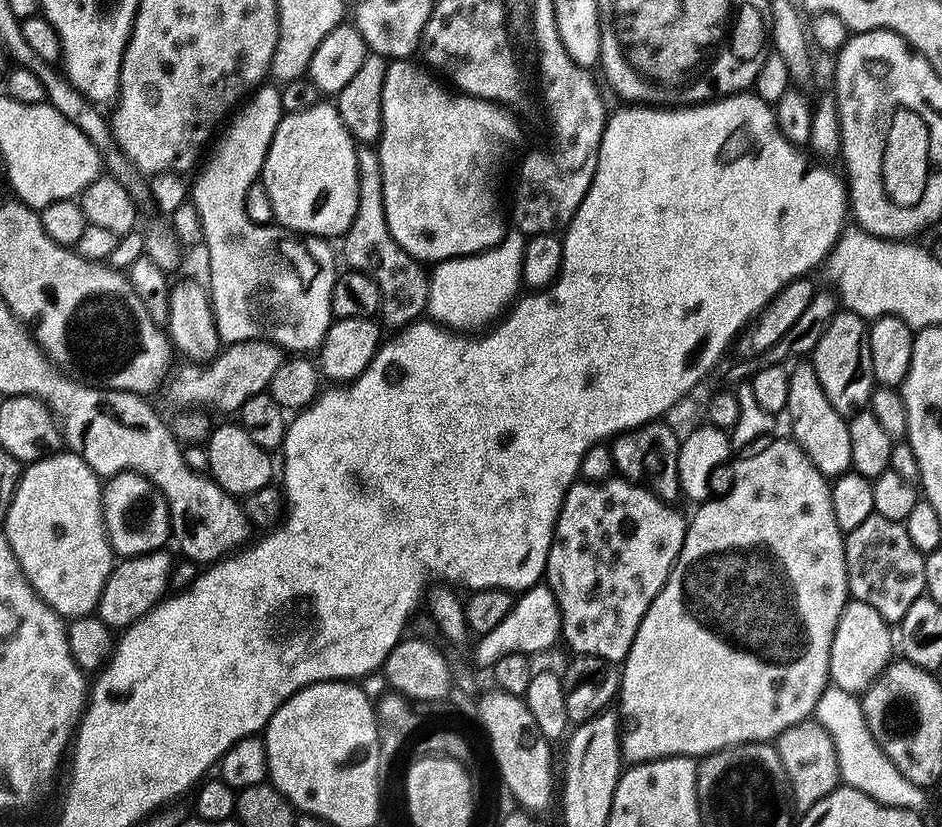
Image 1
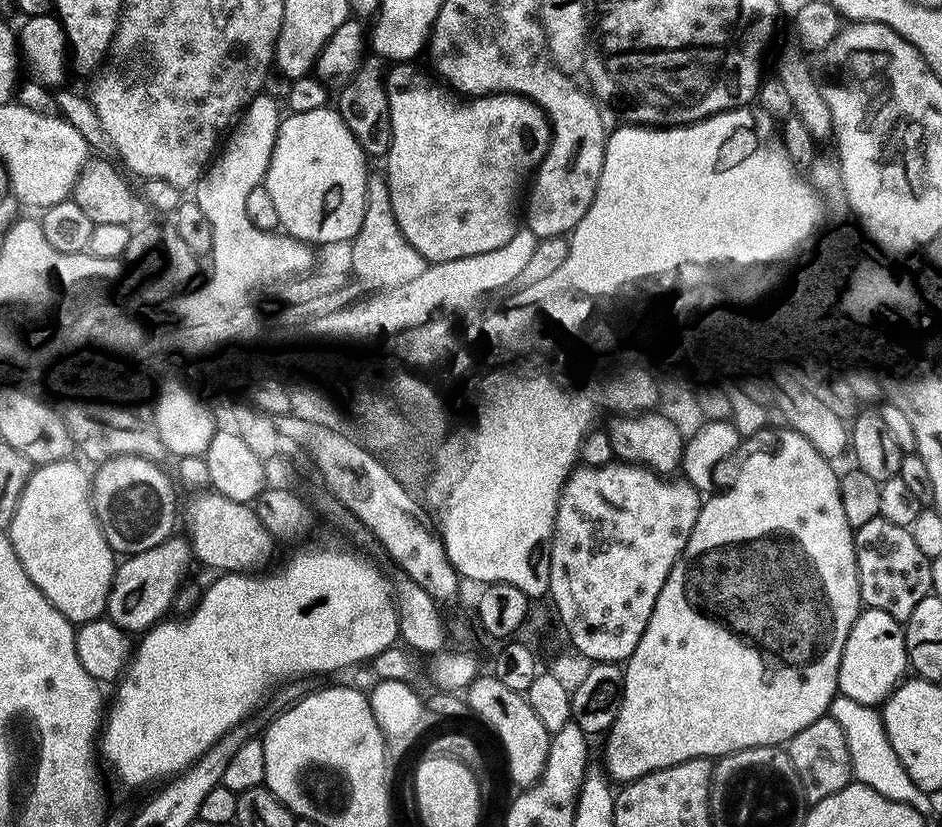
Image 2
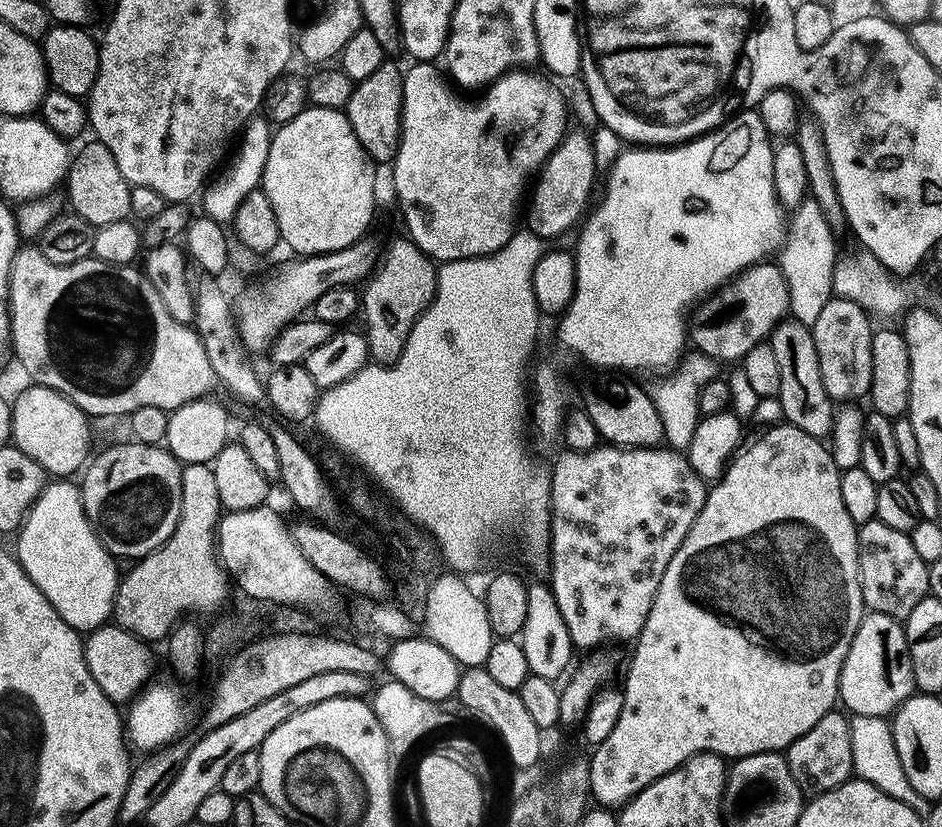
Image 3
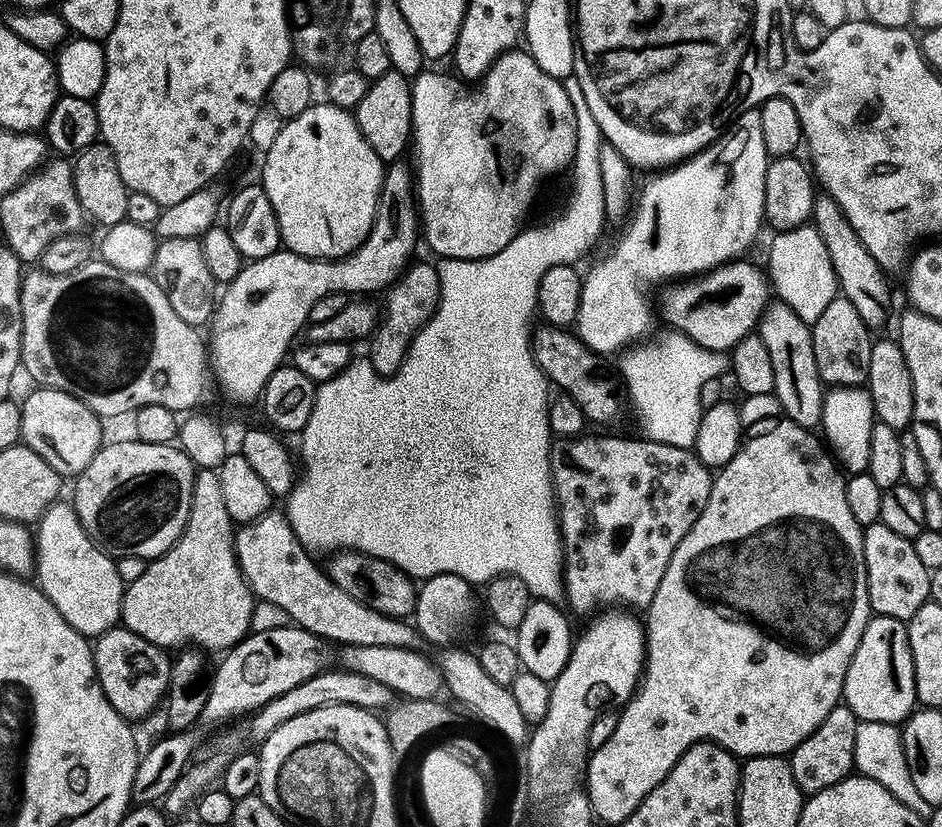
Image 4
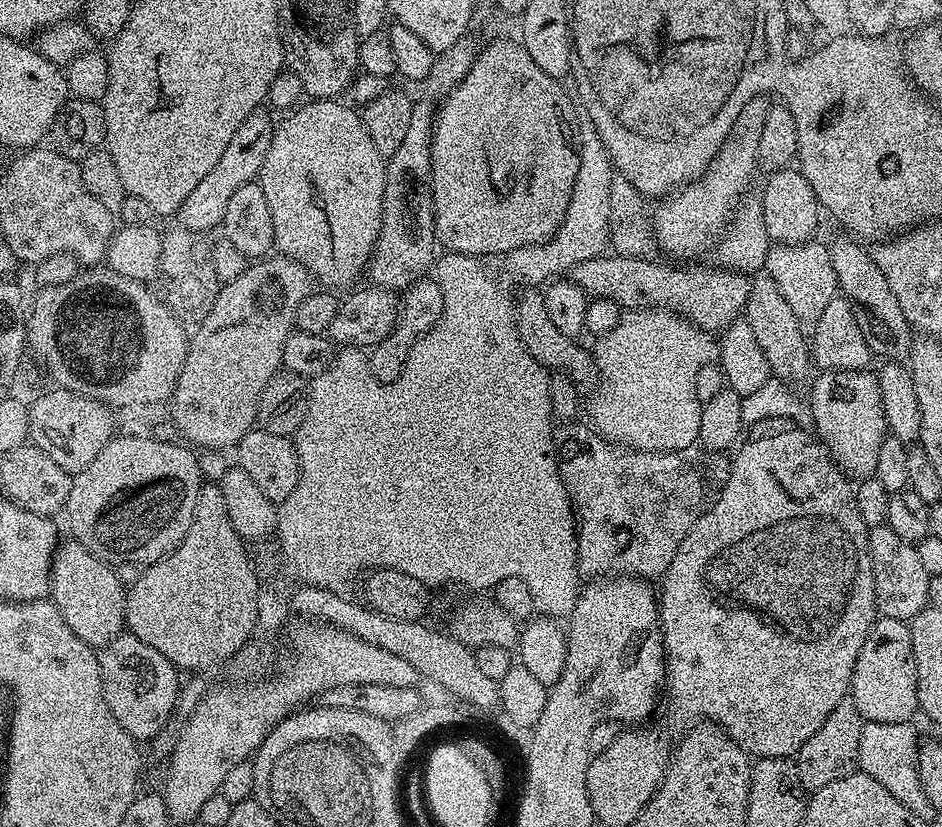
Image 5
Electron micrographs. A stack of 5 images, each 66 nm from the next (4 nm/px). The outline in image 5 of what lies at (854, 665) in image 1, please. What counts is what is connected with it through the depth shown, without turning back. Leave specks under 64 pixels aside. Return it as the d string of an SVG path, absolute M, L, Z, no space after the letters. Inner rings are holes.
M880 618L873 623L868 632L866 642L862 642L862 650L858 654L858 662L854 666L850 699L858 706L865 721L877 724L903 724L917 715L916 707L916 671L914 670L914 654L912 653L912 629L905 621L894 618Z

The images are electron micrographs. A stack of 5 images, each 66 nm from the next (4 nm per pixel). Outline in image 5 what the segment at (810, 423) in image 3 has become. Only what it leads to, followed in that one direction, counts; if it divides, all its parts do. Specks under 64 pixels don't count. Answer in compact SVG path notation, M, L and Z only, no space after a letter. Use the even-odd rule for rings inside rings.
M757 271L750 281L749 300L745 304L743 319L748 321L750 330L754 330L754 338L758 346L762 346L762 354L766 354L766 362L772 367L772 376L787 386L800 384L807 378L810 369L810 344L805 329L790 310L777 282L766 271Z

